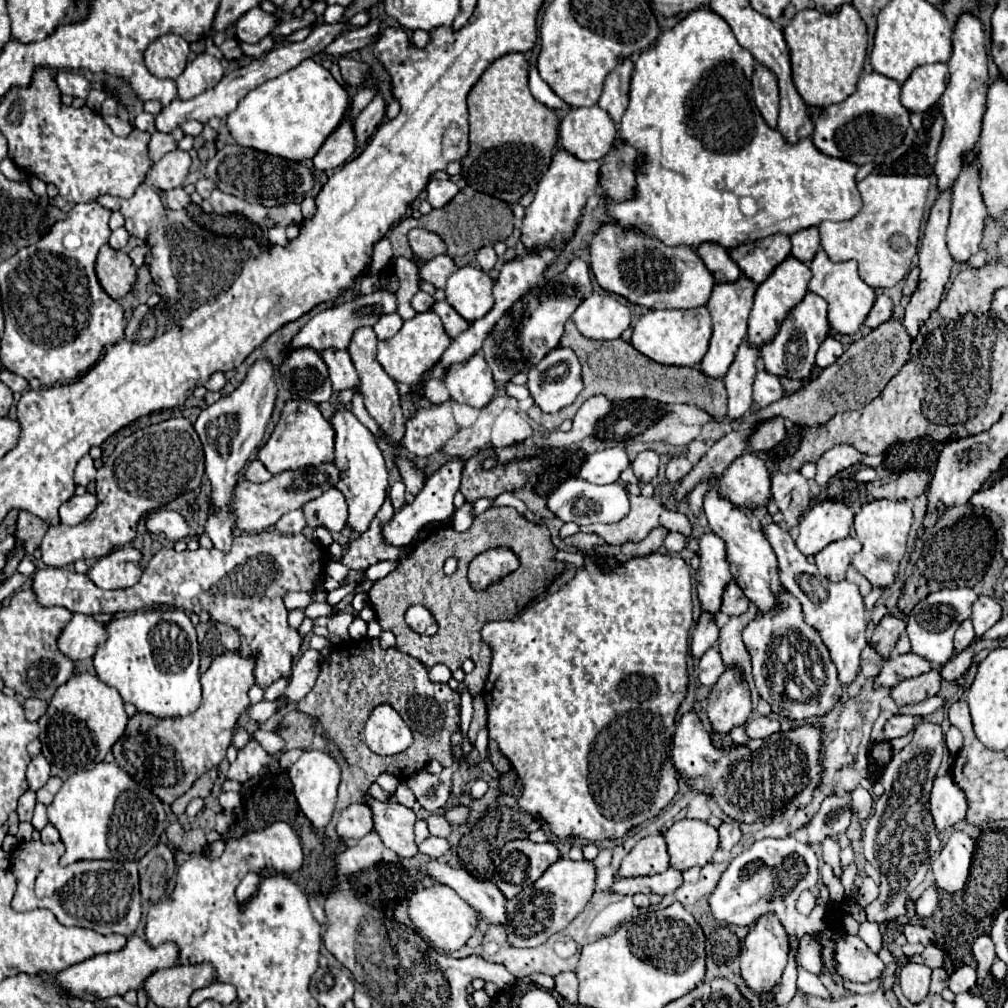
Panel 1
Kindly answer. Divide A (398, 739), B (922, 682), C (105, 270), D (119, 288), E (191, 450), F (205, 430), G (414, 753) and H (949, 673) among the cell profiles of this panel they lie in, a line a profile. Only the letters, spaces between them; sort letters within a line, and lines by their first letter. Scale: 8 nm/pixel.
A
B
C D
E
F
G
H

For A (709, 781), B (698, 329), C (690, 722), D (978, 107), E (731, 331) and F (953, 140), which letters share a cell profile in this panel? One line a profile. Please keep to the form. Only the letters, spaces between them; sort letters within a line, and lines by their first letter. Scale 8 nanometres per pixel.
A C
B
D F
E

